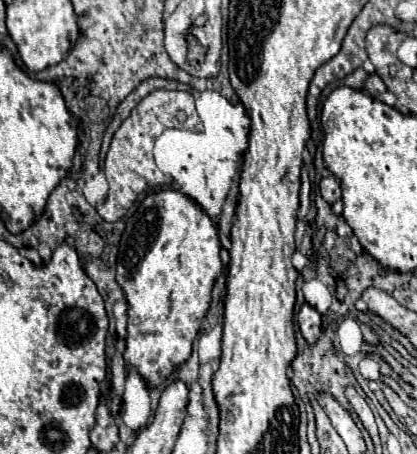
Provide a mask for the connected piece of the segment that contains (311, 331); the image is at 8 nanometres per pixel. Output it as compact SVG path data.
M303 305L299 315L297 315L297 321L299 321L299 329L305 337L305 341L309 345L313 345L321 333L321 315L311 307L311 305Z

